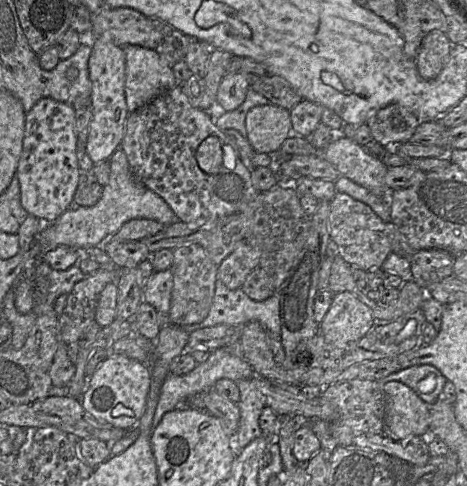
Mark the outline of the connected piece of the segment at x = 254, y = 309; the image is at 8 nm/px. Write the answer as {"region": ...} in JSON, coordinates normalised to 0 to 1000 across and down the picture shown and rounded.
{"region":[[[465,574],[443,652],[428,665],[385,673],[409,685],[422,677],[473,667],[520,673],[535,660],[552,660],[578,691],[602,698],[597,611],[587,605],[563,619],[544,619],[518,593],[490,595]]]}

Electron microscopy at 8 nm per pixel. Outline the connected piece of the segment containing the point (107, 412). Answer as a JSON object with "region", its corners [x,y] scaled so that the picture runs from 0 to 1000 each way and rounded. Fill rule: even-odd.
{"region":[[[266,730],[233,733],[195,774],[193,794],[169,825],[206,862],[259,883],[281,883],[310,848],[319,800],[321,763],[310,747]]]}

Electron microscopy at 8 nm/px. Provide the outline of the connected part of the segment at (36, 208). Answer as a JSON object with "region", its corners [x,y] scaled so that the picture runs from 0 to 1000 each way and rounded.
{"region":[[[105,200],[86,204],[54,239],[49,300],[34,362],[43,381],[43,414],[47,426],[60,440],[75,444],[94,457],[94,461],[116,457],[143,430],[161,424],[156,405],[171,362],[163,307],[165,280],[156,220]]]}

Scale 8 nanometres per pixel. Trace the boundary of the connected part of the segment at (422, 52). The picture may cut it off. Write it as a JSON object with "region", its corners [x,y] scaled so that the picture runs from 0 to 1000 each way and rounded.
{"region":[[[927,62],[906,74],[889,121],[904,160],[925,165],[942,152],[959,128],[966,93],[955,66],[944,62]]]}

